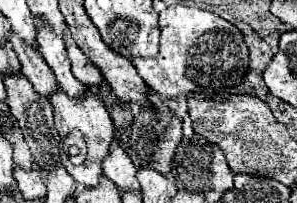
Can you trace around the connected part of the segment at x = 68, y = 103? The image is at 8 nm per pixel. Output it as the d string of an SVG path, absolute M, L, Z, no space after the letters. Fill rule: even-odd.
M89 87L87 93L83 97L67 97L67 93L63 93L63 89L57 89L51 97L49 97L51 105L53 105L53 115L55 115L55 129L61 137L59 141L59 149L61 149L61 161L67 169L67 173L77 181L77 185L81 187L95 187L99 183L101 177L101 163L109 153L111 141L113 141L113 121L105 109L105 105L101 103L101 99L97 97L95 89ZM73 139L81 139L85 141L87 147L87 155L85 161L79 165L71 163L71 153L73 153Z

